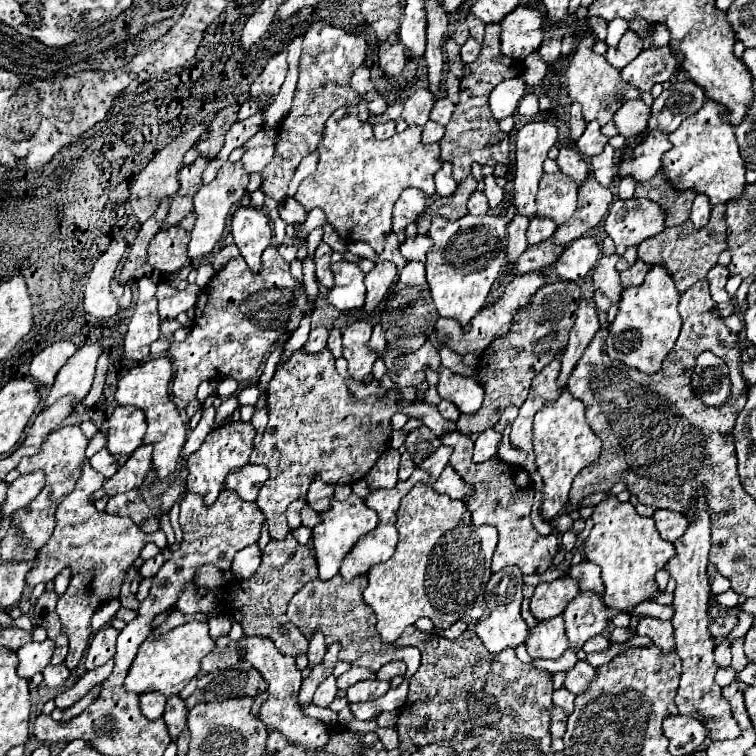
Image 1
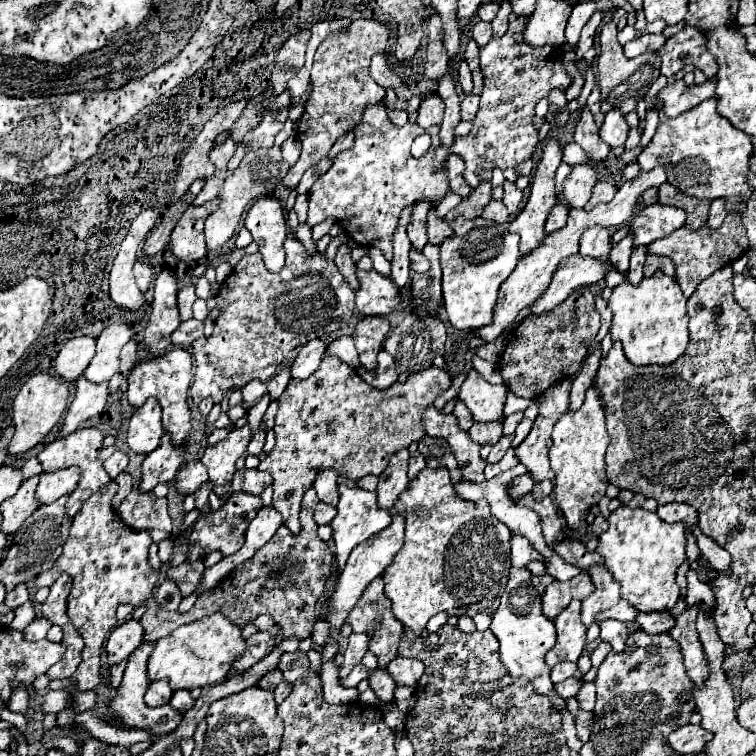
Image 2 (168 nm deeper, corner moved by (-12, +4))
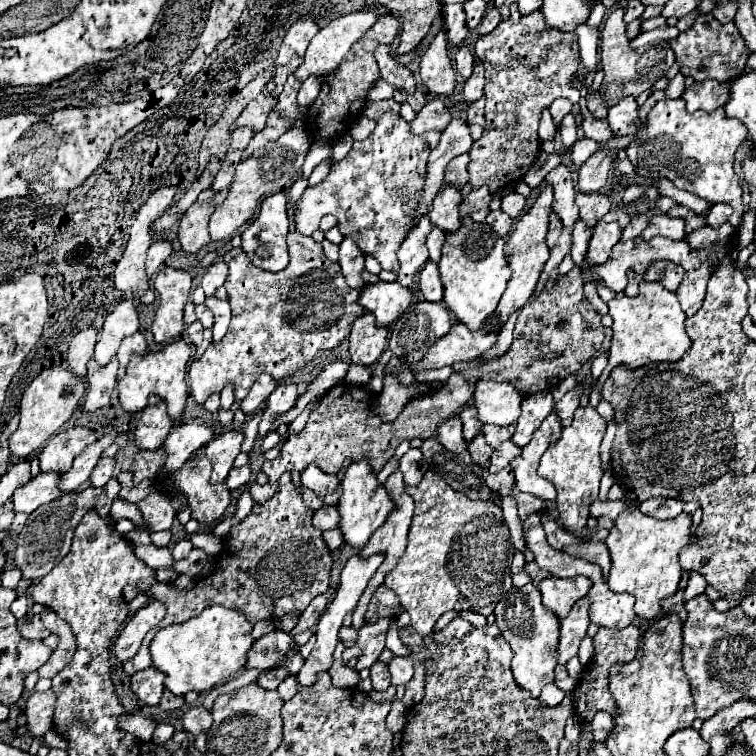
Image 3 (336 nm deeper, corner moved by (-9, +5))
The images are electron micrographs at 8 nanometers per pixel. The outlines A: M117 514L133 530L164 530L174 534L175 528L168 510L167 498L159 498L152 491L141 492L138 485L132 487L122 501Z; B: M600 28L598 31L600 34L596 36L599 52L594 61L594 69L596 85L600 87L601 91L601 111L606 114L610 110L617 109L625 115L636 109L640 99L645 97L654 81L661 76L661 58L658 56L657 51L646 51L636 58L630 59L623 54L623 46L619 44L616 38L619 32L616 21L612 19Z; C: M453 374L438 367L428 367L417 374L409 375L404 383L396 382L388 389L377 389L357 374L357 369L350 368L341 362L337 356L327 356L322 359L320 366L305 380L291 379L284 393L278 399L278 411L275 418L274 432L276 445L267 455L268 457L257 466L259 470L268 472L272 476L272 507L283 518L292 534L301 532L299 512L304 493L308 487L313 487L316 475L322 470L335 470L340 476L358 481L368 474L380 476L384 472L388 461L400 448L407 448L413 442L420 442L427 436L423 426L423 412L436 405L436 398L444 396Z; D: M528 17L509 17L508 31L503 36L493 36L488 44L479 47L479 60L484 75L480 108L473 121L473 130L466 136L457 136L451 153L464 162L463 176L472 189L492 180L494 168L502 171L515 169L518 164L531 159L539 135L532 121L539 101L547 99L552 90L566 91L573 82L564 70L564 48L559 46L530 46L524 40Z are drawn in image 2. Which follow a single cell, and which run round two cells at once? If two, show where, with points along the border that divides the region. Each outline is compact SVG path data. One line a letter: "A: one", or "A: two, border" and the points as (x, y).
A: one
B: one
C: one
D: one

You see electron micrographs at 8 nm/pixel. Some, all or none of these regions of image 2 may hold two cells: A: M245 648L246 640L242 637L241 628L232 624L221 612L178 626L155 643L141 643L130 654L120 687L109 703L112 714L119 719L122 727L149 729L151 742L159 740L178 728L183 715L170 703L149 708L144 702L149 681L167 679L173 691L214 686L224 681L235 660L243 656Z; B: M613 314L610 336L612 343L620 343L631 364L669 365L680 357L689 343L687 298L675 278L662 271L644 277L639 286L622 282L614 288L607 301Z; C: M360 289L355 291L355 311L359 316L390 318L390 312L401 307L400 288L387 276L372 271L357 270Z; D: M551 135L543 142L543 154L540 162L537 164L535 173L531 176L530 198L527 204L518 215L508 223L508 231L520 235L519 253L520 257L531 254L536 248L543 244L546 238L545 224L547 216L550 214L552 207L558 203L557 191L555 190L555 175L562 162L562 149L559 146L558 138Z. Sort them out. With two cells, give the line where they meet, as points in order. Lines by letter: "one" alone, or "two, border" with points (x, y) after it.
A: two, border (155, 643), (148, 656), (146, 665), (146, 673), (149, 680)
B: one
C: one
D: one

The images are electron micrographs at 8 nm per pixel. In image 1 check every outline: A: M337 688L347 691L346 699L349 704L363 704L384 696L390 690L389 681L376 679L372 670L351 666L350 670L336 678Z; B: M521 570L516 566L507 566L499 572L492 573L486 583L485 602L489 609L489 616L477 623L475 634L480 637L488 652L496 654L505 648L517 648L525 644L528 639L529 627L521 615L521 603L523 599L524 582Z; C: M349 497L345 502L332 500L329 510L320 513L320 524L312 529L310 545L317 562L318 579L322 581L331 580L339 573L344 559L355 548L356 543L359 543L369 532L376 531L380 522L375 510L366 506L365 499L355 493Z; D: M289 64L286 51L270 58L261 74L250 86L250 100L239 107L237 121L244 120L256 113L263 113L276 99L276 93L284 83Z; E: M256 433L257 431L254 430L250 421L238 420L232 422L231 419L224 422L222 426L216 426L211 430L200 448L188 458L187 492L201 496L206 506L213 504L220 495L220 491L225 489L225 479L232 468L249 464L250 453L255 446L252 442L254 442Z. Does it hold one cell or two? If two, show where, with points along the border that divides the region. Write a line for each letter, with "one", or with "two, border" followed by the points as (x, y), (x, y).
A: two, border (375, 679), (366, 679), (354, 683), (347, 691)
B: one
C: one
D: one
E: one

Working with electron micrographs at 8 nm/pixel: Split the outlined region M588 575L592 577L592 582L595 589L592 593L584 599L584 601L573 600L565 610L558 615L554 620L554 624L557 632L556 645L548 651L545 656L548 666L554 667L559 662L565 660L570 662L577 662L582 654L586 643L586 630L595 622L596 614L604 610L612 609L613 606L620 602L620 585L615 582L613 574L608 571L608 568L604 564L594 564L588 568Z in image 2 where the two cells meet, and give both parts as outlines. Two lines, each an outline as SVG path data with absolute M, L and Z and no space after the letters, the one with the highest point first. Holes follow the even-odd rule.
M594 564L588 568L595 589L581 601L581 620L589 627L595 622L596 614L612 609L620 602L620 585L615 582L613 574L604 564Z
M573 600L554 620L556 645L545 656L548 666L554 667L565 660L577 662L586 643L587 626L581 620L581 601Z

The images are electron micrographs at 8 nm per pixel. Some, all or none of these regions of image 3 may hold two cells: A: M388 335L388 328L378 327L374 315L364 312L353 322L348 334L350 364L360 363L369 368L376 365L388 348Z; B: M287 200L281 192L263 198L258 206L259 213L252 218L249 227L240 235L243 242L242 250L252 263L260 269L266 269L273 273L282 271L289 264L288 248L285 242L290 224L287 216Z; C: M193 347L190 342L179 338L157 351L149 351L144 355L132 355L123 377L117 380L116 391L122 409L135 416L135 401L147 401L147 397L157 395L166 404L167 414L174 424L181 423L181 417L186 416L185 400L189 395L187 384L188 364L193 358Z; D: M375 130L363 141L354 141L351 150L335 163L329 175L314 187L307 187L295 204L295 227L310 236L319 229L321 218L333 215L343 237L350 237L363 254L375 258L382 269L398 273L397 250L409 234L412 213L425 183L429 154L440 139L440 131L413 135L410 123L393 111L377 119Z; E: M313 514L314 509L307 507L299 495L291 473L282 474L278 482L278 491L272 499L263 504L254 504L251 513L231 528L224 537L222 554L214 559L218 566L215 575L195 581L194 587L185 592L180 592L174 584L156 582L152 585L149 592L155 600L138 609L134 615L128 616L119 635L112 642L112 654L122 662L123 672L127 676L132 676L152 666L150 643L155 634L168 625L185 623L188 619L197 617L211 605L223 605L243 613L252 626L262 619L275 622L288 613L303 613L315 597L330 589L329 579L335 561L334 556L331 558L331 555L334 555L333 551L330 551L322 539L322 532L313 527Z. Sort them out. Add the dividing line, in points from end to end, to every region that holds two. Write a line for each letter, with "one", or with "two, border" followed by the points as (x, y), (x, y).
A: one
B: one
C: one
D: one
E: two, border (155, 600), (161, 602), (165, 607), (163, 618), (144, 635), (136, 652), (122, 662)

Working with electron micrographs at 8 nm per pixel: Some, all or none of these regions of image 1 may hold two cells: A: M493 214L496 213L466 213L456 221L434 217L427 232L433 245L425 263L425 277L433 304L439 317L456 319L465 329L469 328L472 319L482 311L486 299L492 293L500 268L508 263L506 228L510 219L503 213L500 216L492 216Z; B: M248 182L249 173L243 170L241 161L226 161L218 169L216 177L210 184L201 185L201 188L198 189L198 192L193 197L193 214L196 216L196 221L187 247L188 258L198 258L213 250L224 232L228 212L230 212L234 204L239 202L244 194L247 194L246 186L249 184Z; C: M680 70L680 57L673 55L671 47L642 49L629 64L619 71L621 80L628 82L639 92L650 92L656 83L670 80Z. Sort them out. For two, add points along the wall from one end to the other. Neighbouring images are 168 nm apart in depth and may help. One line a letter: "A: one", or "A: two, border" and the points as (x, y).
A: one
B: one
C: one

